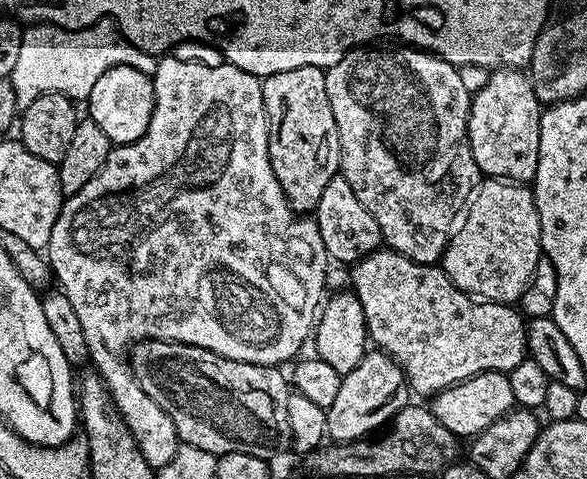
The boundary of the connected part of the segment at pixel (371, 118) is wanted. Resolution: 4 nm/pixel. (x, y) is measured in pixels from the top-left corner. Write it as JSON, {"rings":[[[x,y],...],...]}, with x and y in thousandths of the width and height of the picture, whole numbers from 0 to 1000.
{"rings":[[[632,88],[598,100],[586,113],[586,121],[579,121],[579,129],[572,129],[572,138],[554,144],[559,213],[566,221],[566,246],[572,246],[572,271],[579,280],[579,330],[583,332],[579,363],[593,380],[593,388],[600,388],[600,405],[613,413],[620,438],[627,438],[627,447],[641,455],[641,472],[647,472],[656,516],[670,518],[671,524],[688,530],[710,551],[744,553],[751,545],[753,524],[760,518],[770,470],[782,445],[789,441],[790,428],[799,420],[818,376],[811,330],[804,330],[797,288],[804,192],[802,186],[794,186],[794,167],[780,150],[785,148],[775,136],[741,117],[738,109],[721,109],[717,100],[702,100],[697,92],[683,88]]]}

